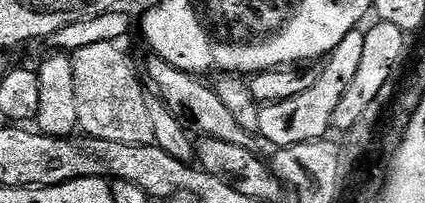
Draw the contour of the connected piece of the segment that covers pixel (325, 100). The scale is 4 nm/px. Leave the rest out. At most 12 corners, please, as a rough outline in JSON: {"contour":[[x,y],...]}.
{"contour":[[365,32],[325,58],[304,95],[263,104],[257,136],[278,149],[323,140],[356,79]]}

